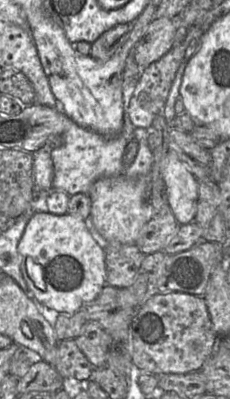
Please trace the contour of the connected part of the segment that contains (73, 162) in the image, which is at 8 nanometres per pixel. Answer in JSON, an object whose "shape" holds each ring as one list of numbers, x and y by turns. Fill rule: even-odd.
{"shape":[[128,107,124,110,122,130,113,137,101,135,72,122,61,134,64,138,63,145,51,150,54,168,51,190,61,190,70,196,78,193,88,194,96,180,122,175,124,150,128,142,134,138,135,128,128,113]]}

